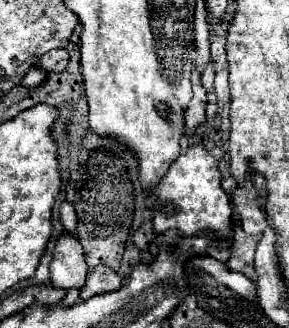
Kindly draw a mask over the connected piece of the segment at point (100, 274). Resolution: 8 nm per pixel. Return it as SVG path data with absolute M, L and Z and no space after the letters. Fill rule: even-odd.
M97 266L87 274L87 284L81 290L81 298L91 298L95 294L105 294L105 292L113 292L121 288L121 278L117 276L117 272L113 272L111 268L105 266Z

